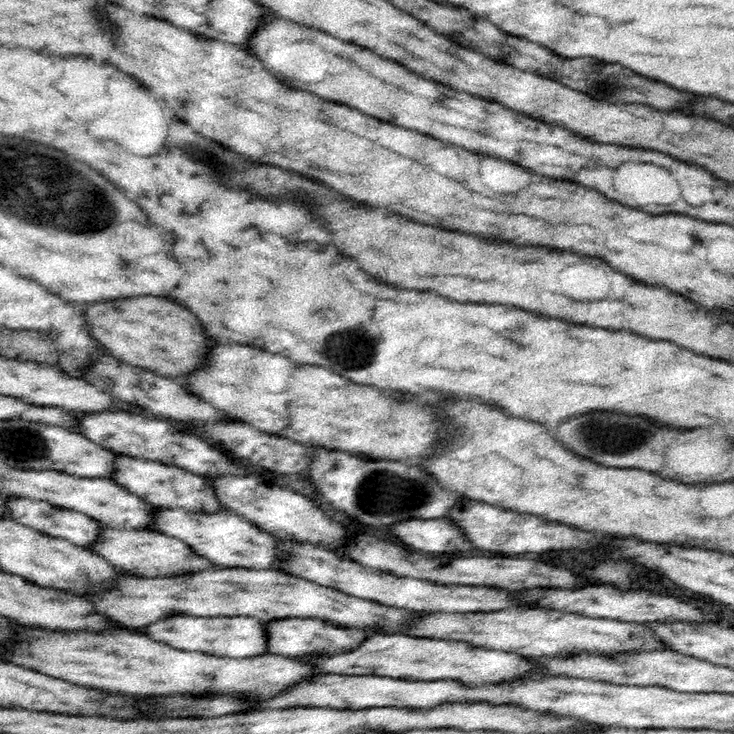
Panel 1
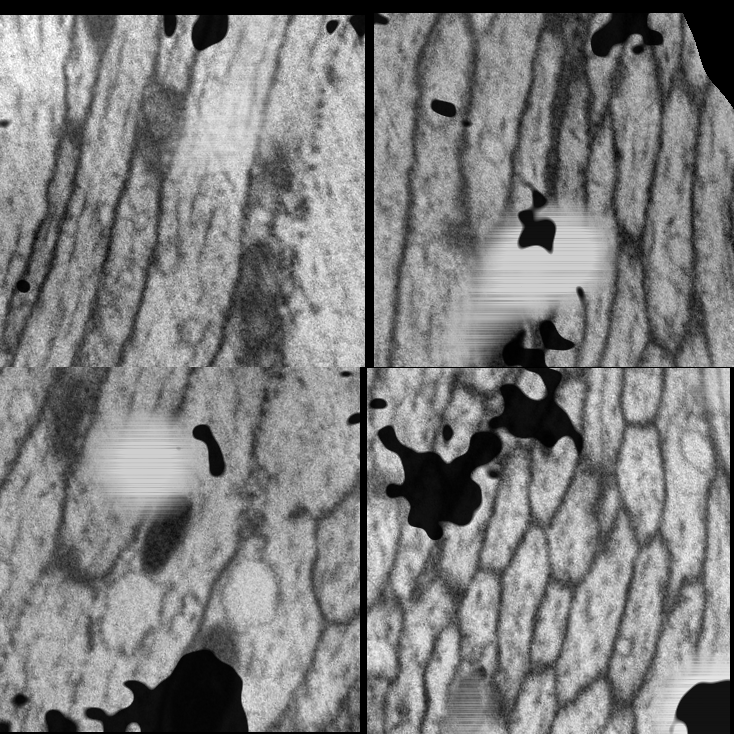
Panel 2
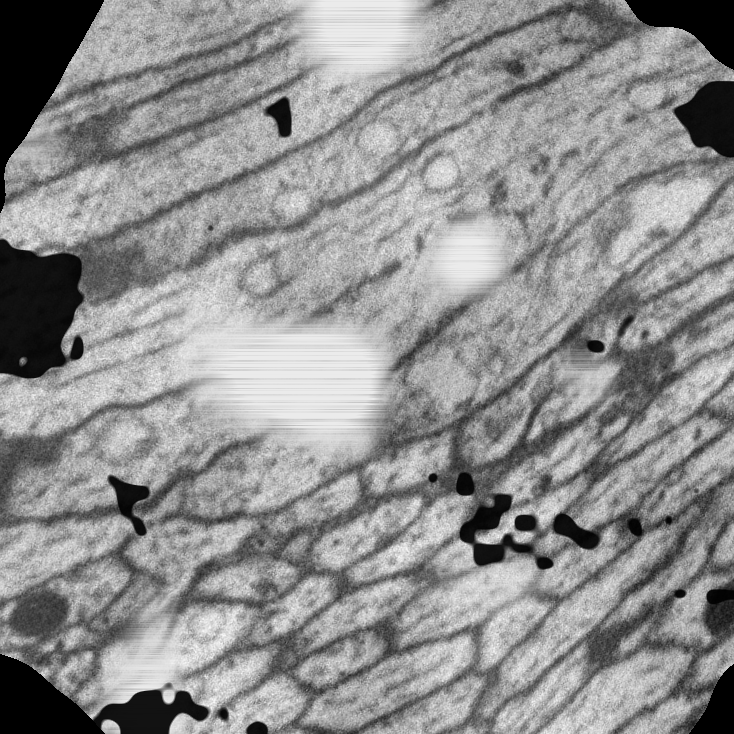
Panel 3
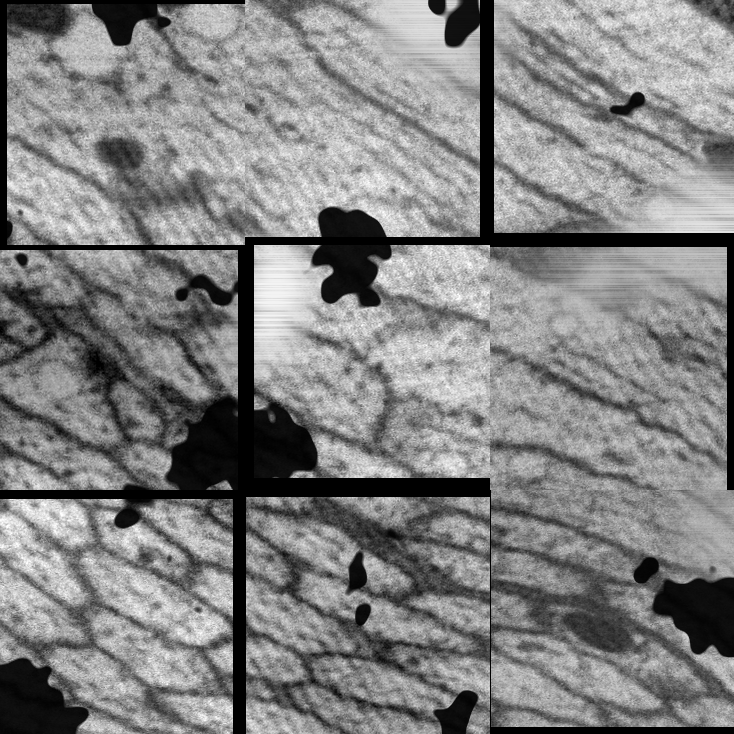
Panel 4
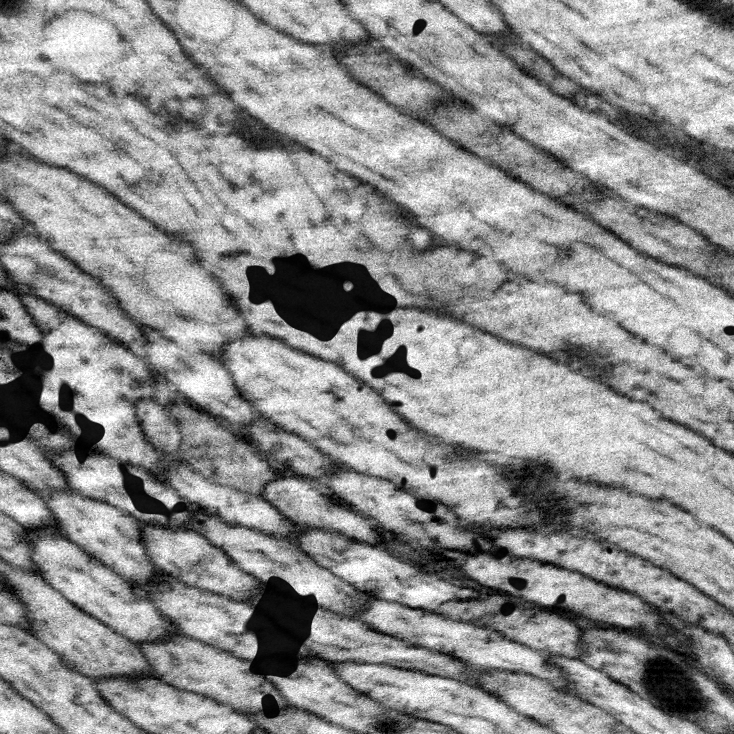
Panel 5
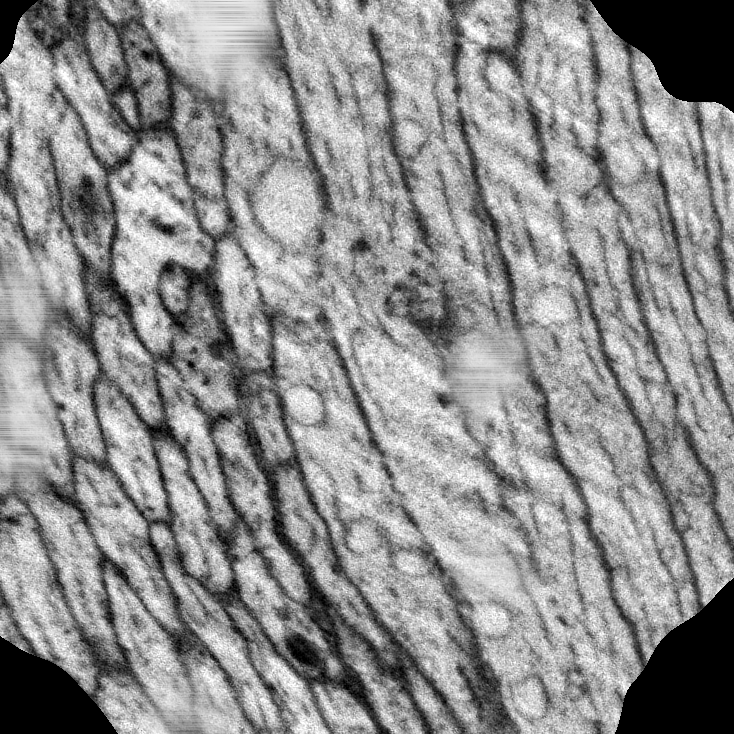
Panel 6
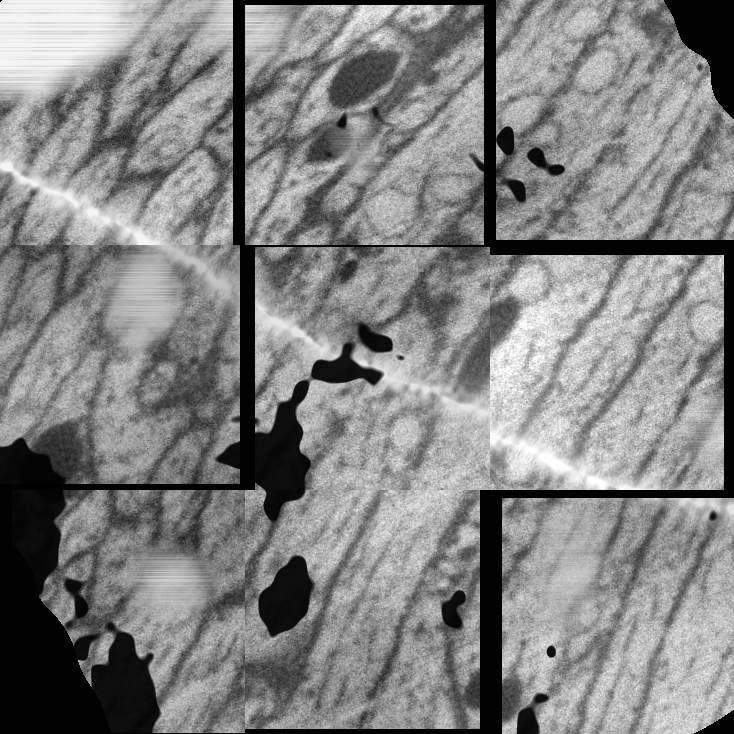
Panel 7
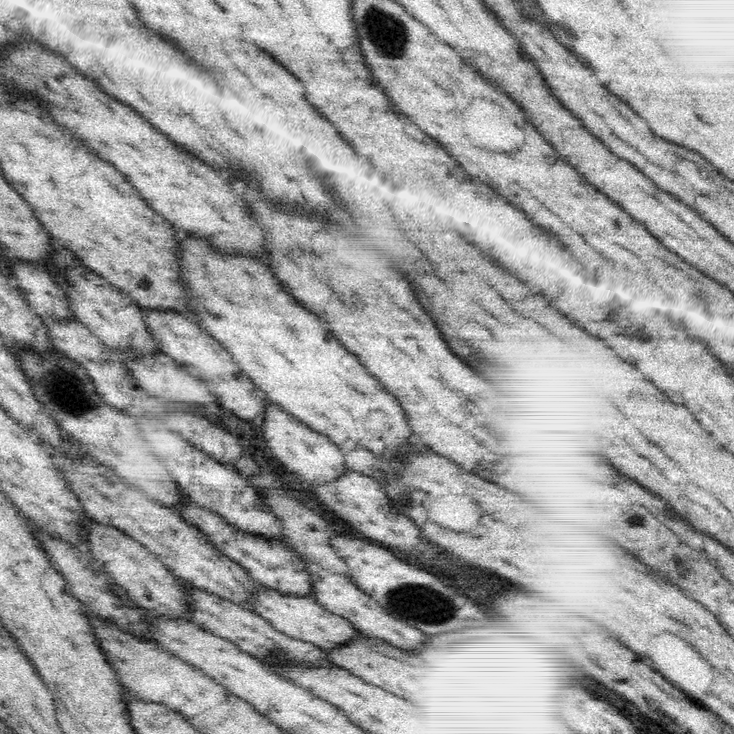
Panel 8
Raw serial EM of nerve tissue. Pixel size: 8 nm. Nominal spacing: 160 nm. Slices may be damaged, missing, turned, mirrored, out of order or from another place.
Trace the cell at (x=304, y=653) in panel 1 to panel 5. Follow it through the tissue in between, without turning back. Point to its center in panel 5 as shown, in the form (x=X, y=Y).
(x=478, y=717)

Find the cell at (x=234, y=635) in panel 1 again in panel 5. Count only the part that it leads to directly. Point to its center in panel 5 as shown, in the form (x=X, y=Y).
(x=312, y=685)

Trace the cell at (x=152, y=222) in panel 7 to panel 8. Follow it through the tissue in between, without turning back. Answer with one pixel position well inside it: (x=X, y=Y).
(x=304, y=620)

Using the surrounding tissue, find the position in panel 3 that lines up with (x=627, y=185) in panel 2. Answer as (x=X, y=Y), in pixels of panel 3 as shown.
(x=681, y=426)

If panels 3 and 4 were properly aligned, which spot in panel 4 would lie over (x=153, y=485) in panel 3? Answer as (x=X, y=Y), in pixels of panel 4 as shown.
(x=144, y=257)

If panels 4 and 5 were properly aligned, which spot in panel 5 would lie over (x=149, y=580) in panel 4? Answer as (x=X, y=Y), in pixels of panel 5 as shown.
(x=161, y=571)

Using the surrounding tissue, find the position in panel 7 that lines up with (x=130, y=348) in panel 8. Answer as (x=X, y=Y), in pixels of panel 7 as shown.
(x=131, y=464)

